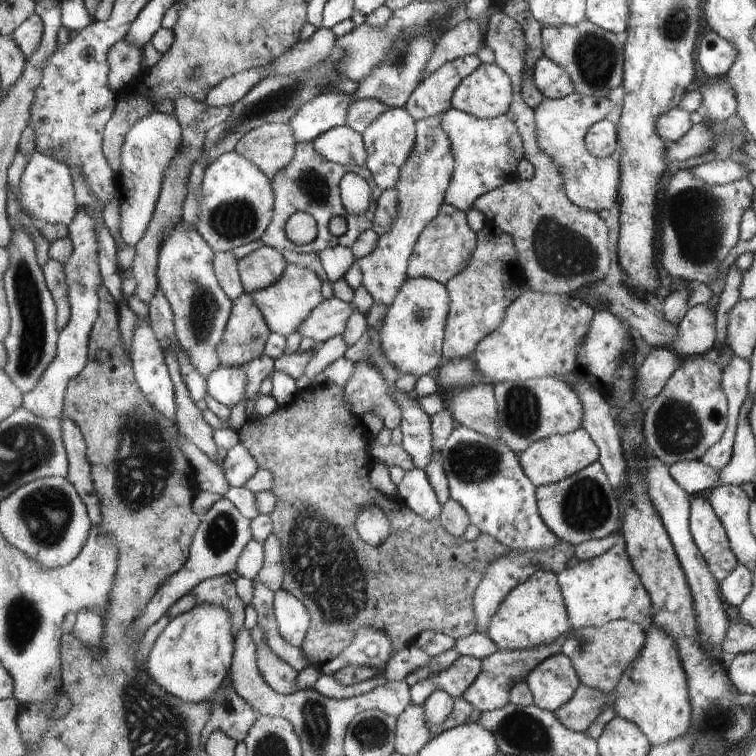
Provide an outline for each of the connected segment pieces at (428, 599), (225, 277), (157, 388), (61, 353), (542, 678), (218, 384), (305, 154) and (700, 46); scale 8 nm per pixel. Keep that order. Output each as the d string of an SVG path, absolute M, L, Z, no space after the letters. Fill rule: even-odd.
M337 384L303 388L297 402L280 406L273 414L261 417L260 421L247 422L239 430L240 442L258 460L260 468L273 473L272 491L278 501L270 515L274 522L273 533L278 534L282 544L286 568L283 589L294 594L310 612L310 629L302 649L310 664L319 668L341 656L363 627L383 631L391 639L392 656L415 642L426 630L448 634L456 641L476 633L476 590L490 563L511 551L491 535L483 534L474 541L453 536L440 518L427 520L377 490L370 479L375 464L367 454L373 437L360 418L349 414L343 396L345 390ZM367 505L379 505L393 518L389 546L370 547L355 530L358 512ZM395 518L402 518L400 526Z
M233 251L216 252L214 268L217 278L225 292L233 299L239 298L246 292L238 264L241 259Z
M149 316L146 318L137 317L135 326L137 328L133 335L131 355L132 361L134 362L137 382L144 390L145 396L148 396L148 399L153 403L153 406L166 417L169 417L180 428L177 422L176 388L174 380L165 362L164 350L160 345L159 339L153 330L151 330L152 322Z
M78 209L74 221L68 226L67 236L74 242L73 254L64 264L66 282L70 296L71 316L67 326L60 331L57 356L40 378L33 390L24 393L24 406L31 409L37 416L63 417L64 398L69 382L85 370L89 362L89 343L92 328L98 319L100 309L99 287L104 284L100 269L98 229L92 213Z
M562 652L544 660L527 677L539 708L555 712L567 704L582 685L572 660Z
M240 366L219 367L207 380L208 394L233 410L245 402L248 376Z
M299 143L296 148L296 158L284 170L275 175L271 179L274 191L276 192L276 210L272 223L269 225L267 231L262 236L261 240L265 245L281 250L282 248L291 250L293 252L307 253L316 252L322 253L325 249L330 249L339 244L352 248L352 246L360 239L363 232L371 230L374 225L376 217L376 204L383 194L383 189L375 182L373 173L367 167L360 167L359 165L340 165L328 161L320 152L312 145L312 143ZM357 173L361 175L372 188L372 205L370 209L363 216L355 216L351 214L343 204L341 181L346 174ZM298 212L311 214L318 222L319 234L317 238L308 245L296 245L289 240L286 233L286 224L289 219ZM335 216L341 216L344 220L349 222L349 229L345 236L333 236L329 230L329 224Z
M709 31L697 43L697 66L709 80L723 76L735 57L736 50L732 44L713 31Z

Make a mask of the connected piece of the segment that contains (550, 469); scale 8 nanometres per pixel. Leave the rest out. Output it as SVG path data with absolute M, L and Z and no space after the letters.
M585 427L567 434L551 435L518 454L525 474L537 487L561 482L600 460L600 448Z

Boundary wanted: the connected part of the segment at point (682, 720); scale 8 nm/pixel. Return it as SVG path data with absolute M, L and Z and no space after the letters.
M649 618L647 640L640 655L628 666L617 685L615 712L633 721L653 745L662 745L687 734L692 718L688 681L677 639Z

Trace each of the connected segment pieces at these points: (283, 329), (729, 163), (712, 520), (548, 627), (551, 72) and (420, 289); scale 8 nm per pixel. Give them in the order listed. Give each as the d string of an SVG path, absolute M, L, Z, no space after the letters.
M288 264L282 278L273 283L272 287L255 291L252 295L256 298L256 303L272 332L288 337L297 333L312 312L324 302L321 284L323 281L319 280L319 276L313 270Z
M730 158L713 160L687 169L694 177L710 185L724 185L731 181L747 179L748 171Z
M705 494L688 495L688 504L691 510L688 512L688 528L691 530L692 539L700 555L704 558L713 578L717 582L725 579L735 568L739 561L730 548L728 537L726 536L724 525L714 512L712 506L705 500Z
M539 570L514 588L501 603L494 616L487 636L504 651L527 650L531 647L549 644L573 628L568 606L560 587L558 574Z
M545 56L535 63L534 77L547 99L562 99L577 92L568 70Z
M407 279L382 324L381 348L402 375L433 375L447 360L444 340L452 300L446 284L435 279Z

